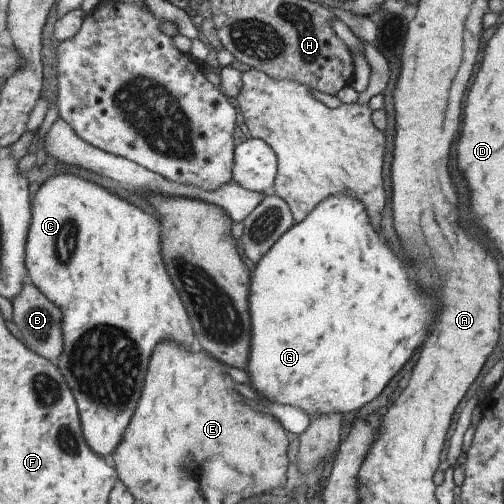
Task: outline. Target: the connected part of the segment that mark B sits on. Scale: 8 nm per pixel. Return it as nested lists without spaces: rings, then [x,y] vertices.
[[[31,283],[22,286],[22,289],[10,300],[12,306],[11,319],[17,326],[17,332],[21,336],[21,342],[33,350],[33,354],[55,360],[61,352],[61,331],[59,309],[39,292]]]

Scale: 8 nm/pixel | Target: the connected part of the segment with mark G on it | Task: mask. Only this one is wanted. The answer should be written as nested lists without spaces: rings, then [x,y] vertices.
[[[347,194],[335,195],[322,200],[315,208],[299,223],[289,227],[273,244],[266,250],[261,258],[253,266],[249,273],[249,320],[251,320],[251,342],[249,342],[249,364],[245,366],[245,372],[249,374],[251,388],[259,394],[262,400],[271,400],[277,405],[289,405],[301,410],[308,416],[309,422],[314,417],[331,415],[333,413],[345,414],[359,410],[361,406],[371,402],[379,393],[395,372],[409,360],[413,350],[424,340],[427,334],[427,324],[433,320],[435,314],[435,300],[423,298],[417,290],[415,282],[407,280],[405,264],[389,252],[389,248],[383,244],[383,240],[371,230],[367,224],[365,209],[356,197]]]

